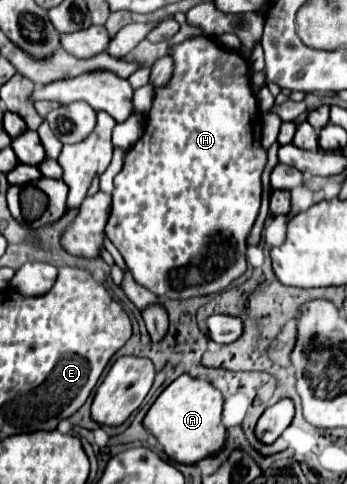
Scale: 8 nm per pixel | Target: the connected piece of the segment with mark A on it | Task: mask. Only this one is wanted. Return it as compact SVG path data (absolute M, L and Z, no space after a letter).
M183 373L155 399L143 419L143 427L163 445L169 459L177 463L197 463L223 445L225 427L221 423L221 407L223 397L211 383Z

